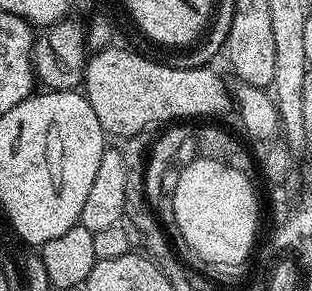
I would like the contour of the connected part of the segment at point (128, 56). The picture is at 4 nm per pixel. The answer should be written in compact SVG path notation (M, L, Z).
M117 45L97 50L92 56L84 64L82 93L90 101L94 117L98 117L102 129L109 136L129 137L148 128L155 128L158 123L168 125L173 121L192 121L188 119L194 118L195 115L220 115L230 107L230 91L224 88L223 81L212 72L211 66L174 69L167 62L155 63L136 51L123 51Z

